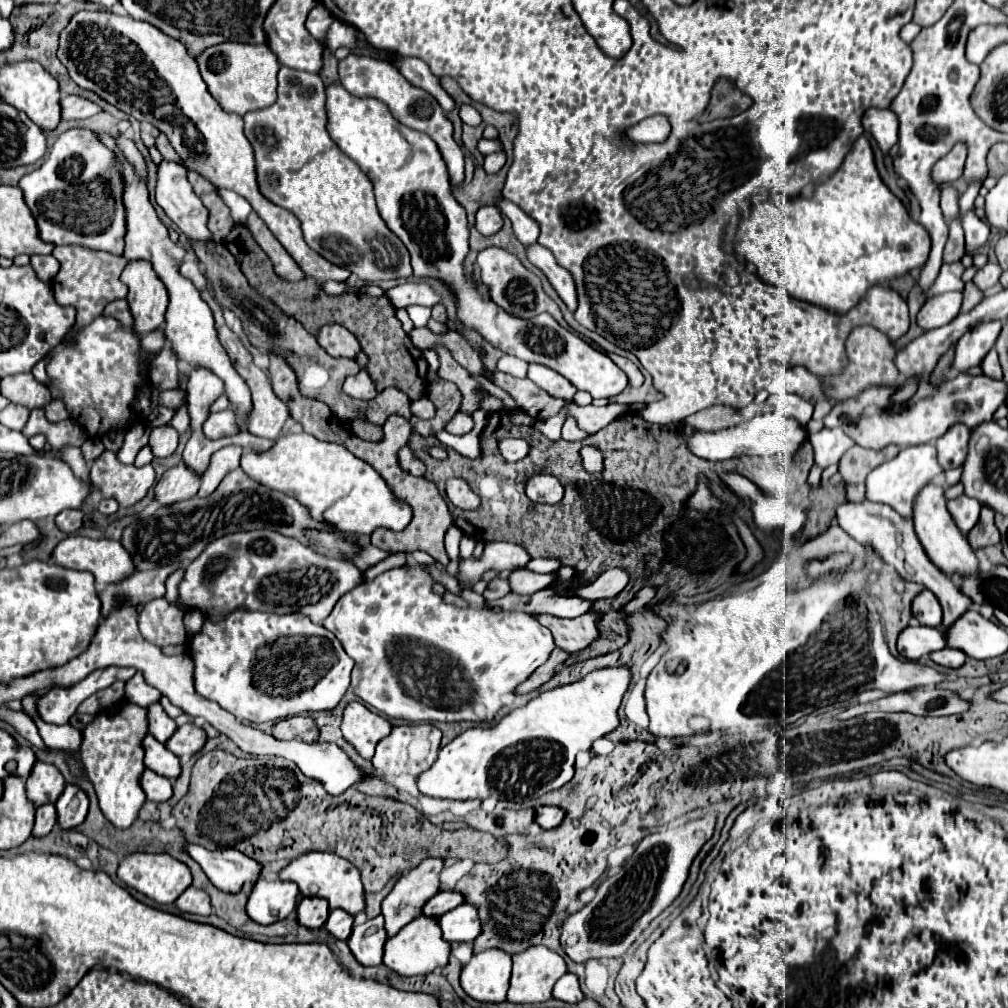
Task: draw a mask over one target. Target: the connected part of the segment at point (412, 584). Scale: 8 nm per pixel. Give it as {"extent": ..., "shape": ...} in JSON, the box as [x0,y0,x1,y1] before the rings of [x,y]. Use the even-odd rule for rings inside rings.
{"extent":[322,564,556,722],"shape":[[[416,564],[412,568],[394,568],[394,570],[388,570],[380,576],[376,576],[374,580],[370,582],[364,582],[360,584],[358,588],[354,588],[352,592],[344,594],[332,614],[322,622],[324,628],[328,628],[330,632],[334,632],[334,636],[342,642],[346,654],[350,658],[354,658],[356,666],[352,670],[352,690],[356,696],[360,696],[366,704],[374,706],[378,712],[386,714],[388,718],[398,718],[398,720],[406,720],[406,722],[492,722],[494,716],[500,712],[500,708],[504,706],[504,700],[506,696],[514,696],[516,694],[516,688],[528,680],[528,676],[532,676],[532,672],[536,672],[536,668],[540,668],[542,664],[548,662],[548,656],[552,654],[552,648],[556,648],[554,644],[554,636],[548,628],[544,628],[536,616],[530,616],[526,612],[516,612],[516,610],[500,610],[500,612],[494,612],[494,610],[476,610],[476,608],[458,608],[458,606],[452,606],[452,604],[446,604],[438,594],[432,592],[432,576],[426,572],[428,566],[422,566],[422,564]]]}

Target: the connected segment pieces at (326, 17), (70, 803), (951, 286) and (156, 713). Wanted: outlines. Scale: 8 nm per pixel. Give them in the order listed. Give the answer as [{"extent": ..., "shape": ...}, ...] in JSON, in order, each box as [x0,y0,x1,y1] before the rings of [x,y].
[{"extent":[308,2,332,40],"shape":[[[318,2],[318,6],[314,6],[308,14],[308,32],[314,38],[322,40],[330,28],[330,24],[332,24],[332,14]]]},{"extent":[56,784,88,830],"shape":[[[68,784],[60,798],[56,800],[56,810],[58,810],[58,824],[68,830],[76,828],[78,824],[84,822],[88,814],[88,796],[82,788]]]},{"extent":[928,262,964,298],"shape":[[[956,262],[956,264],[944,264],[938,278],[936,278],[936,284],[928,290],[928,298],[934,296],[934,294],[942,294],[942,292],[952,292],[952,290],[964,290],[964,282],[962,282],[962,264]]]},{"extent":[148,702,178,742],"shape":[[[154,702],[154,704],[148,704],[148,732],[158,740],[158,742],[166,742],[174,730],[178,728],[176,722],[164,712],[164,708],[160,706],[160,702]]]}]

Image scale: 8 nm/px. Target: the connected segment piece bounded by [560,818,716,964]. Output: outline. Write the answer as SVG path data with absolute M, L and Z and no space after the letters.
M704 818L704 820L692 820L684 826L678 828L668 828L656 834L646 836L634 850L634 854L630 856L630 860L624 864L622 872L614 878L608 878L600 884L596 898L586 904L582 910L574 912L564 924L562 924L562 948L564 952L578 964L584 964L586 960L592 958L618 958L624 956L626 950L636 942L636 938L648 928L648 924L660 916L682 892L682 886L688 878L690 866L696 858L696 854L702 850L702 846L712 838L714 834L714 818Z

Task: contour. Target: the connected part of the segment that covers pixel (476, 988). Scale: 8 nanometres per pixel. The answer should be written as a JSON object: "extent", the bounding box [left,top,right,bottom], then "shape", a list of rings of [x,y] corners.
{"extent":[460,948,512,1004],"shape":[[[498,948],[484,950],[474,954],[472,960],[462,968],[460,986],[470,998],[478,1002],[498,1004],[506,1000],[510,972],[512,958],[506,952]]]}

